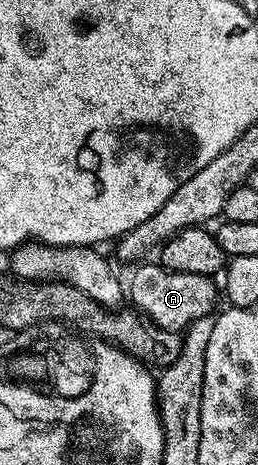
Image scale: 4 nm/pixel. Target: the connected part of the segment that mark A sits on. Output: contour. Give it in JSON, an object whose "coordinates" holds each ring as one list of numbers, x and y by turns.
{"coordinates":[[143,262,129,280,129,300,148,320,170,332,182,333,197,318,203,318,216,311,215,283,209,276,171,272,158,262]]}

